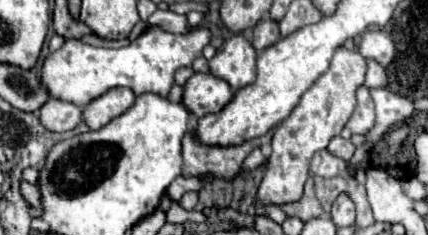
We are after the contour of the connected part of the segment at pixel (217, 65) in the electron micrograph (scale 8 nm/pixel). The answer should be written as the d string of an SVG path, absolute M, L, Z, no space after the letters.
M234 34L232 38L224 40L208 66L214 76L226 80L236 92L252 84L256 78L256 50L242 34Z

